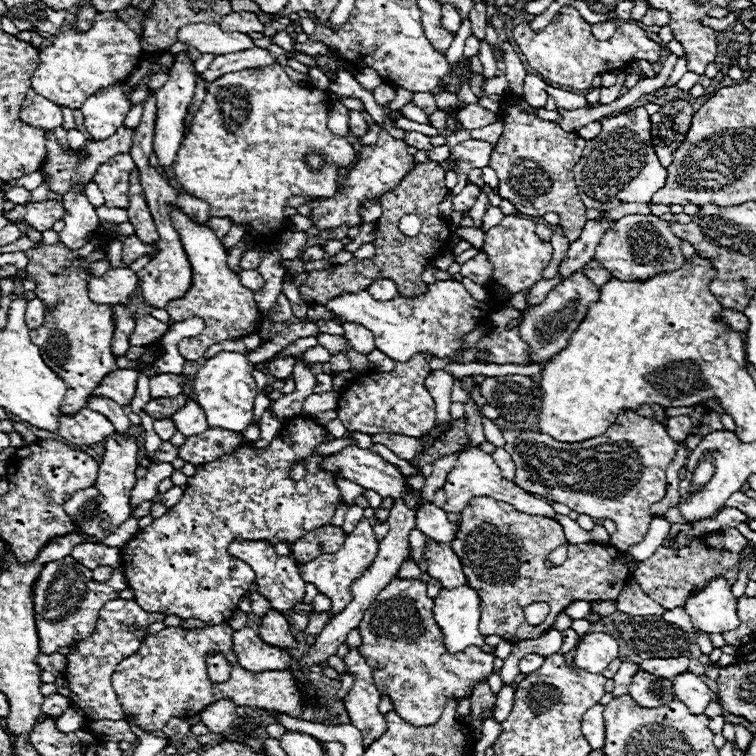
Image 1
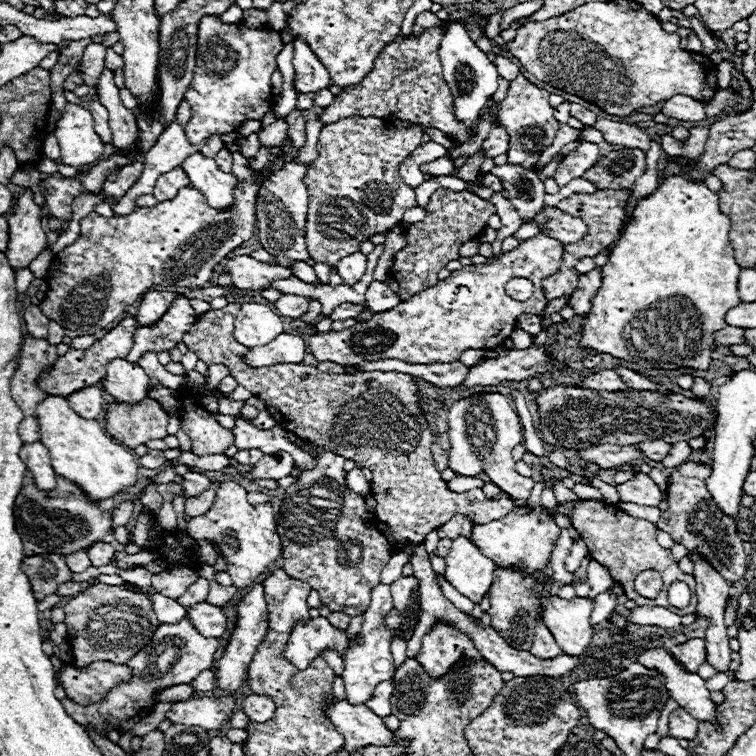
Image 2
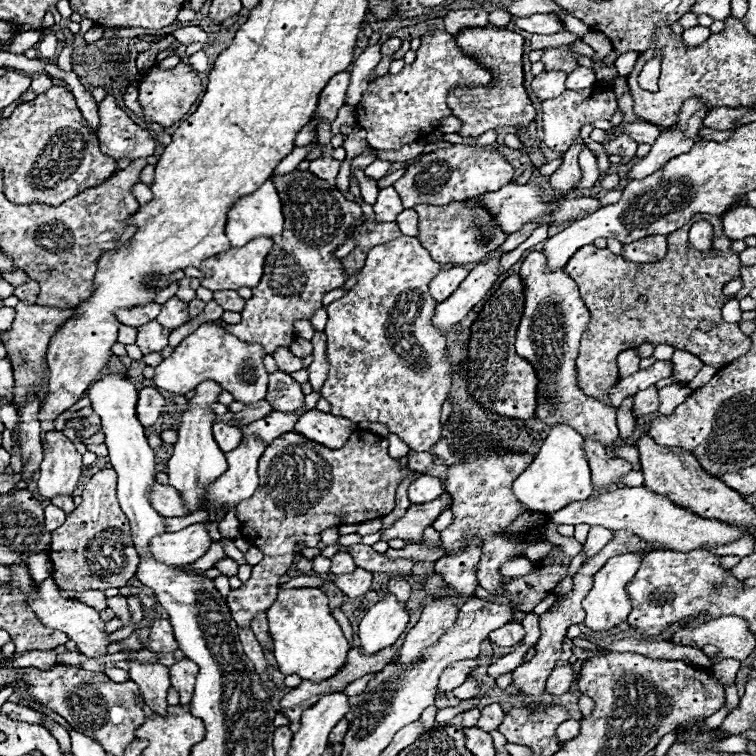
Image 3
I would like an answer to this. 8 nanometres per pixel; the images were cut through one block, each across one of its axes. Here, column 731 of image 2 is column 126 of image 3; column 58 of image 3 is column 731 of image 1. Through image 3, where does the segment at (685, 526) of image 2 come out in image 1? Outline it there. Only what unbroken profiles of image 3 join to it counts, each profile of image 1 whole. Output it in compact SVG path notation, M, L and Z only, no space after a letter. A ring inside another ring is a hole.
M722 528L716 532L708 532L700 538L692 538L686 546L680 548L664 548L658 550L644 562L636 562L634 580L642 588L646 596L662 604L666 610L684 608L686 598L694 590L704 590L710 580L722 576L730 586L736 584L740 572L740 552L748 546L748 538L744 538L736 528Z

